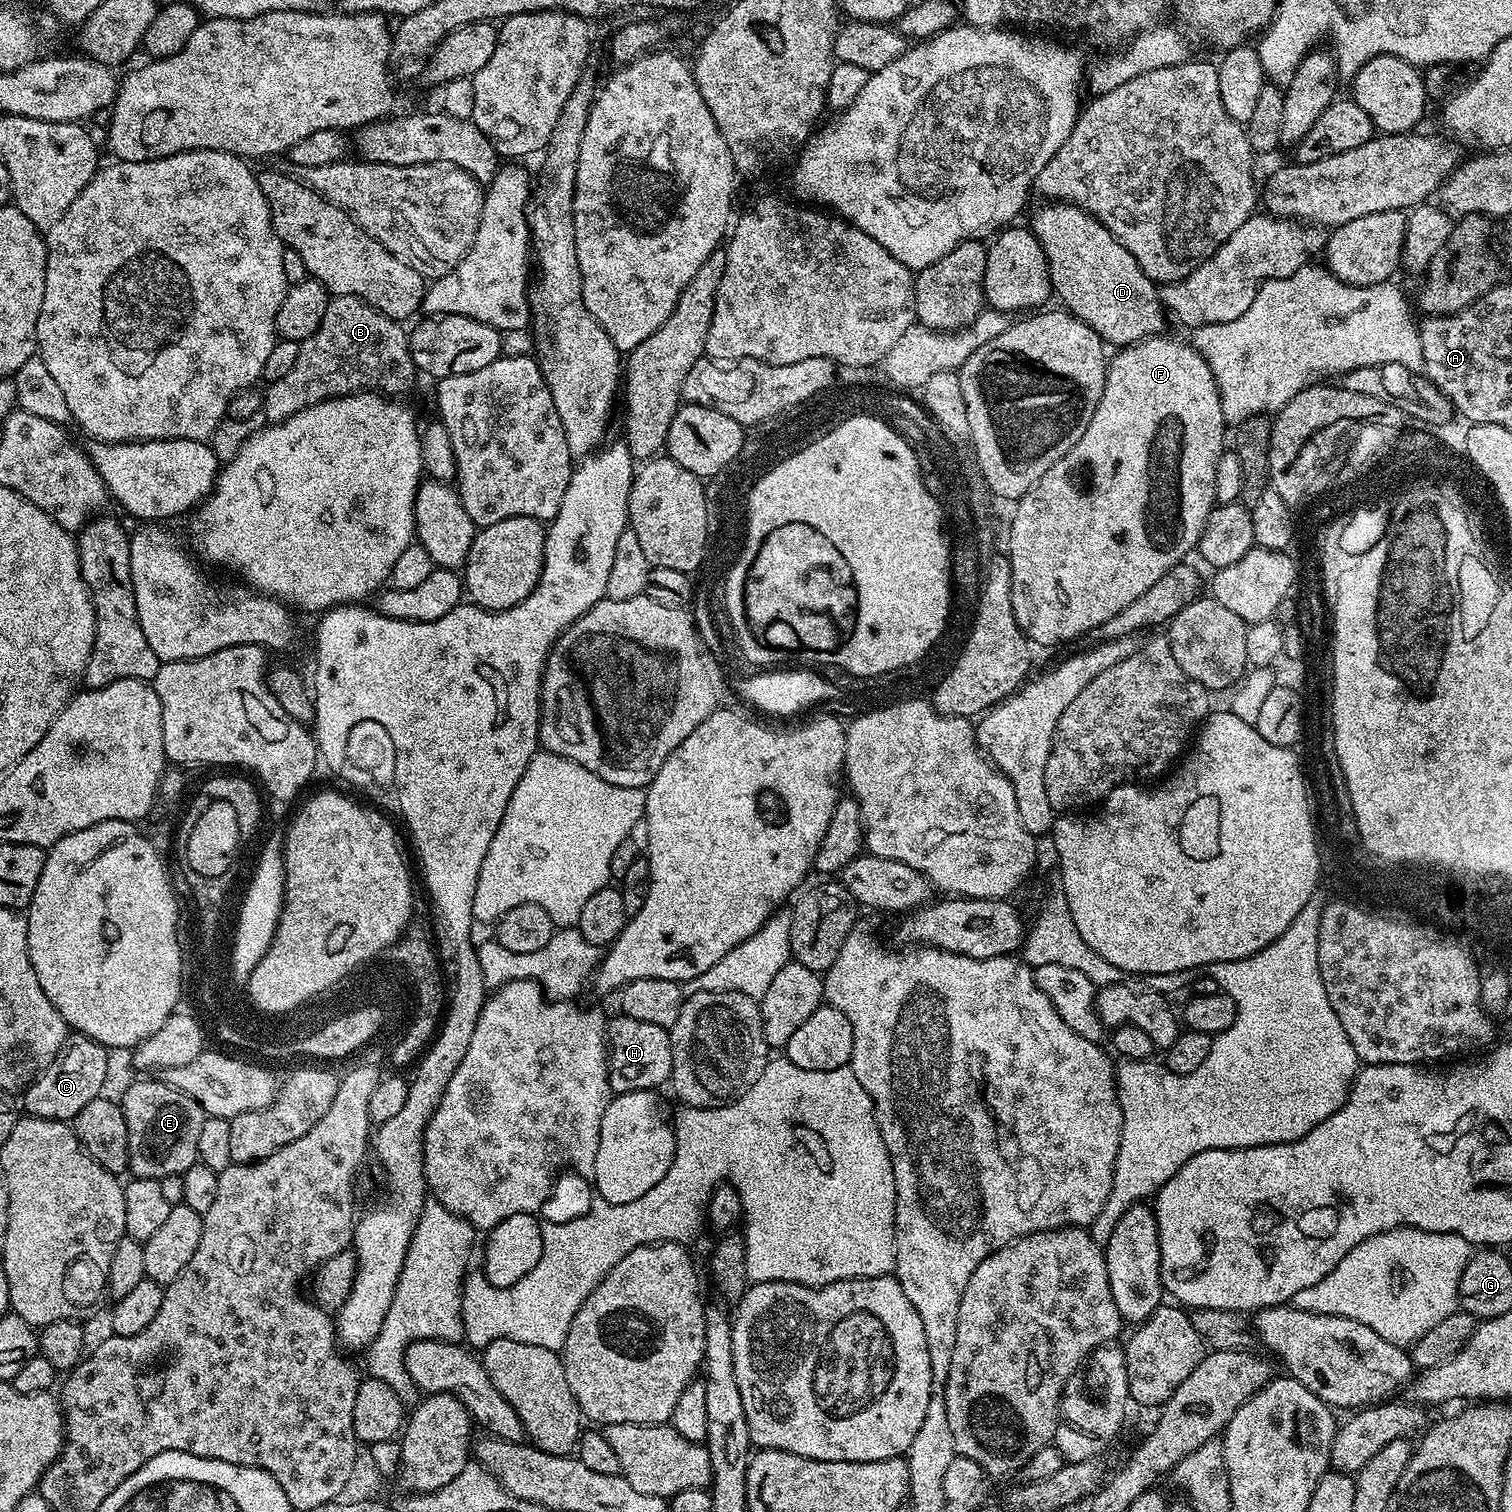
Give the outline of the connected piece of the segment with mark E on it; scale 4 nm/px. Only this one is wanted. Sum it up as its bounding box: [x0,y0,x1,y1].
[122,1078,206,1181]

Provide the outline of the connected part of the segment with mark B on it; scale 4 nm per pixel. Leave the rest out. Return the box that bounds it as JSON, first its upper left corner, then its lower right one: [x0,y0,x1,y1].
[262,296,418,422]

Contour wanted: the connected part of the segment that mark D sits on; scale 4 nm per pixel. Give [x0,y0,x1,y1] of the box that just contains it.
[1030,202,1166,346]

